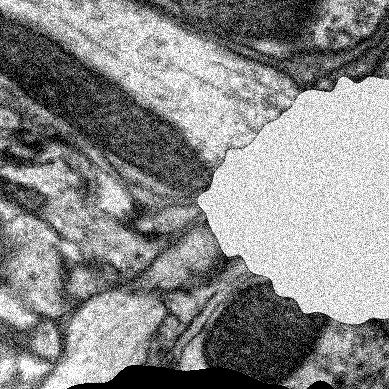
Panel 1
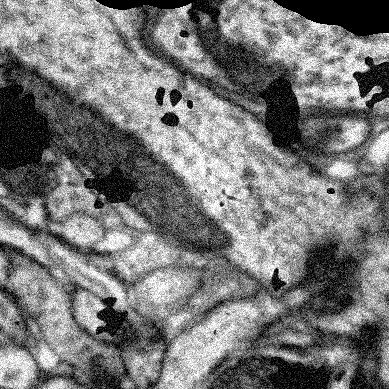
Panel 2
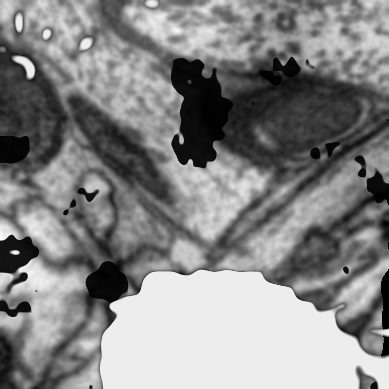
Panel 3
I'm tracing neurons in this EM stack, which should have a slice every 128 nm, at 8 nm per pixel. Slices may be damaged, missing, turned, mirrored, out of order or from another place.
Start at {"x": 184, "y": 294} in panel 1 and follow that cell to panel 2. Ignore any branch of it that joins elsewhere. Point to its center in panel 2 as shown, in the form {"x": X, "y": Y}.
{"x": 92, "y": 316}

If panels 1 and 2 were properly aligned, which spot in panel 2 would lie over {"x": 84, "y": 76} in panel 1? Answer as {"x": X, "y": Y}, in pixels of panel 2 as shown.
{"x": 117, "y": 130}

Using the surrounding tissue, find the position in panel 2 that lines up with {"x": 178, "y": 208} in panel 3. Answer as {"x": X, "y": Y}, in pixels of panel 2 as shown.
{"x": 201, "y": 232}

